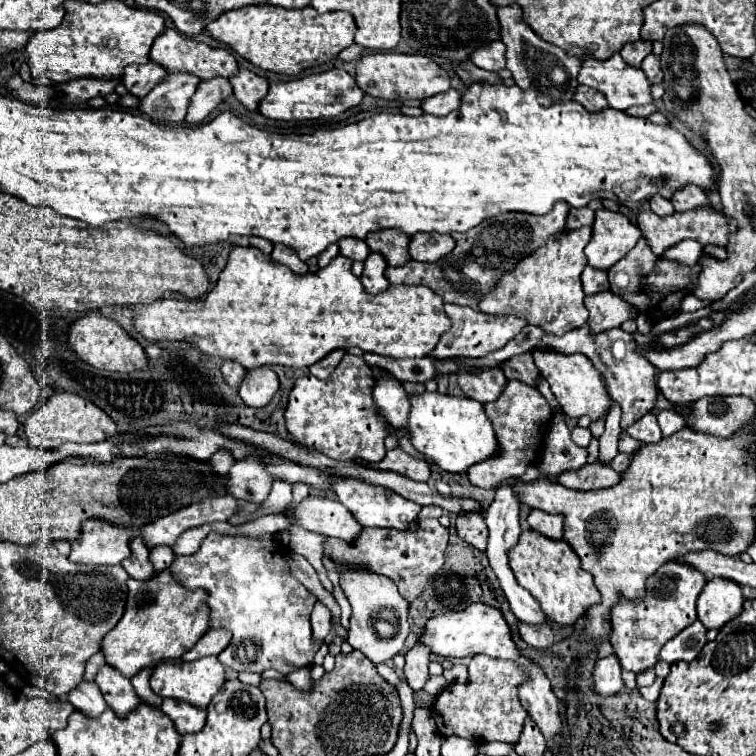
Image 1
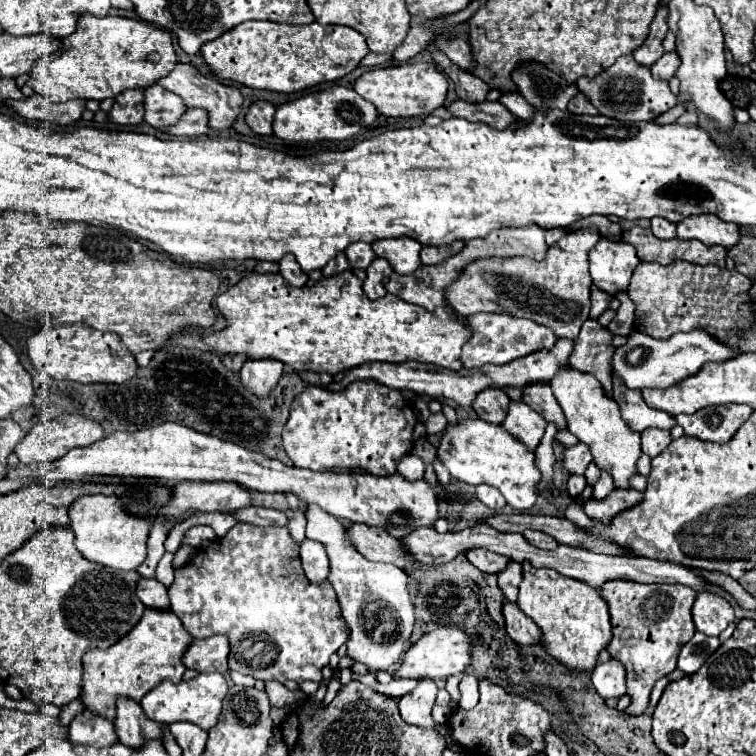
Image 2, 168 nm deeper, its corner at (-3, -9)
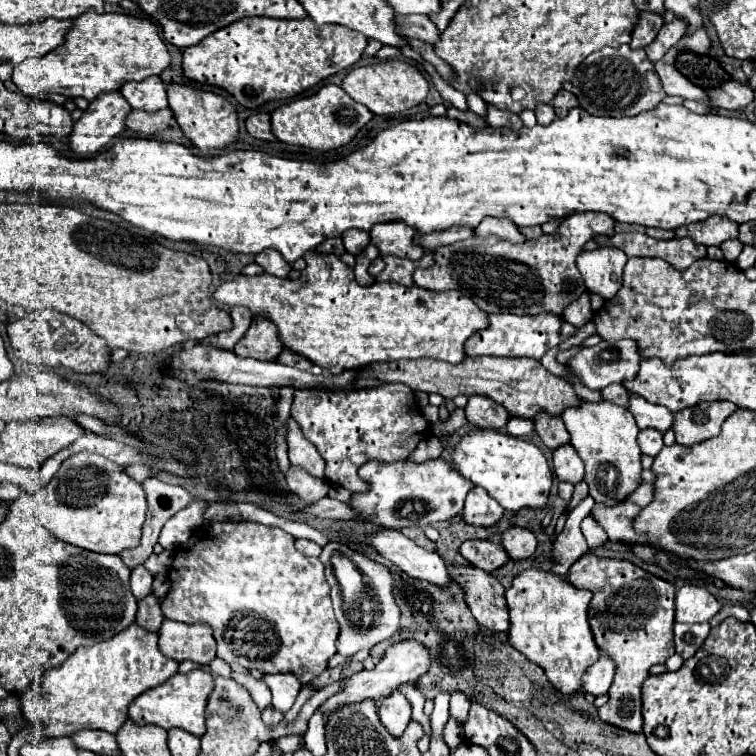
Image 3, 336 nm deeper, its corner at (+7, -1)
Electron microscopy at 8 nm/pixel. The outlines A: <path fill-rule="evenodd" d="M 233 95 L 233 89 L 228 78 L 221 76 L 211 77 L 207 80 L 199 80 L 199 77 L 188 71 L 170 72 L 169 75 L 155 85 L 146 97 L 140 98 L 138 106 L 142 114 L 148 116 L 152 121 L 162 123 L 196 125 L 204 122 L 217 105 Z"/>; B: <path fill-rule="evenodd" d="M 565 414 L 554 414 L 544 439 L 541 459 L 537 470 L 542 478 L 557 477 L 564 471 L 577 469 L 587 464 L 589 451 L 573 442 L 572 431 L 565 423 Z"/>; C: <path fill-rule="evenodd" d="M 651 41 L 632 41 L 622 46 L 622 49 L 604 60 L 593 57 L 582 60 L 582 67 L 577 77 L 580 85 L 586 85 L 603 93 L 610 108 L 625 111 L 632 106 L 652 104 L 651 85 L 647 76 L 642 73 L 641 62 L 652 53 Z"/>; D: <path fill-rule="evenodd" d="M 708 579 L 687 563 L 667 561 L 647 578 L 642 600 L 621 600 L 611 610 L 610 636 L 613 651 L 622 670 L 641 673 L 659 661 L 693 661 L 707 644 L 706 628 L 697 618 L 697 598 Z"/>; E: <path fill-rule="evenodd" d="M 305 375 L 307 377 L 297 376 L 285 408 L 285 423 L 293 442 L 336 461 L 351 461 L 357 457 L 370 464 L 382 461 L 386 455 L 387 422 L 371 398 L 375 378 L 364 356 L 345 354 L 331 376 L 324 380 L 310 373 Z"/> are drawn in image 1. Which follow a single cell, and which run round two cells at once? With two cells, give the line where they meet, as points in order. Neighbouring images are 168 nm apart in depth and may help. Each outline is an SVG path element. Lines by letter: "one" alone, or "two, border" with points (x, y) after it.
A: two, border (200, 80), (188, 104), (184, 116), (185, 121)
B: one
C: two, border (619, 52), (626, 64), (639, 69)
D: two, border (697, 620), (695, 619), (682, 628), (659, 650), (658, 657), (660, 659)
E: one

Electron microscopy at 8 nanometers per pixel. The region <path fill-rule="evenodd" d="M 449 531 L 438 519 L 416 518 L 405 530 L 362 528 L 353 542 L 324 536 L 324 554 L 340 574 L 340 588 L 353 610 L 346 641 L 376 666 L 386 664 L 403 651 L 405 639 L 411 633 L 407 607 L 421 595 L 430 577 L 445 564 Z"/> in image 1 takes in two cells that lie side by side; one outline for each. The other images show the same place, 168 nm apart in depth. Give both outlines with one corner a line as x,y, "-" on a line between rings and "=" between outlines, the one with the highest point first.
414,519
405,530
393,528
362,528
353,542
324,536
323,551
331,559
337,573
367,572
391,579
408,604
421,595
425,585
442,569
450,530
438,519
=
356,571
340,574
339,584
353,610
346,640
353,650
361,651
376,666
386,664
397,653
401,654
405,639
411,633
411,619
407,621
410,604
401,597
397,585
379,574

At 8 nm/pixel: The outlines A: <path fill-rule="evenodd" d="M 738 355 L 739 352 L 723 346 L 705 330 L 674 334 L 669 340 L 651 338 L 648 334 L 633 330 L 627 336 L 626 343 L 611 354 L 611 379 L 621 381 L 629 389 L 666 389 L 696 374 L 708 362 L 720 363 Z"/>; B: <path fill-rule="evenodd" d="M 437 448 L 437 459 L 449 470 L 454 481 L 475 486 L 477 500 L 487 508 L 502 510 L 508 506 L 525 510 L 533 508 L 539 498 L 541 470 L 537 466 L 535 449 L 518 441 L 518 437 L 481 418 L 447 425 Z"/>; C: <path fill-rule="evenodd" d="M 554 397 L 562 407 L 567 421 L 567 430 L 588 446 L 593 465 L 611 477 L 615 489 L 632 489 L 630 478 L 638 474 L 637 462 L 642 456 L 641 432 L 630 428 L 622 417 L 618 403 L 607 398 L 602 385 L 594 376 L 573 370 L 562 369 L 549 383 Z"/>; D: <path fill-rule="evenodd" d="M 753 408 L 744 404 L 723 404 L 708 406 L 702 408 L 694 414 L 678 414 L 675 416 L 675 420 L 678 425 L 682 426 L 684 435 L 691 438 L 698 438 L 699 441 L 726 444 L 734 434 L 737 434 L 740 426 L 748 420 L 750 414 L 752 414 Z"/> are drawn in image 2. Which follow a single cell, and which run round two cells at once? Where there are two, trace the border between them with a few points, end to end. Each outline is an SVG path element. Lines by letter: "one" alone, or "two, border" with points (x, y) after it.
A: one
B: two, border (475, 486), (482, 483), (491, 485), (498, 490), (507, 503)
C: one
D: one

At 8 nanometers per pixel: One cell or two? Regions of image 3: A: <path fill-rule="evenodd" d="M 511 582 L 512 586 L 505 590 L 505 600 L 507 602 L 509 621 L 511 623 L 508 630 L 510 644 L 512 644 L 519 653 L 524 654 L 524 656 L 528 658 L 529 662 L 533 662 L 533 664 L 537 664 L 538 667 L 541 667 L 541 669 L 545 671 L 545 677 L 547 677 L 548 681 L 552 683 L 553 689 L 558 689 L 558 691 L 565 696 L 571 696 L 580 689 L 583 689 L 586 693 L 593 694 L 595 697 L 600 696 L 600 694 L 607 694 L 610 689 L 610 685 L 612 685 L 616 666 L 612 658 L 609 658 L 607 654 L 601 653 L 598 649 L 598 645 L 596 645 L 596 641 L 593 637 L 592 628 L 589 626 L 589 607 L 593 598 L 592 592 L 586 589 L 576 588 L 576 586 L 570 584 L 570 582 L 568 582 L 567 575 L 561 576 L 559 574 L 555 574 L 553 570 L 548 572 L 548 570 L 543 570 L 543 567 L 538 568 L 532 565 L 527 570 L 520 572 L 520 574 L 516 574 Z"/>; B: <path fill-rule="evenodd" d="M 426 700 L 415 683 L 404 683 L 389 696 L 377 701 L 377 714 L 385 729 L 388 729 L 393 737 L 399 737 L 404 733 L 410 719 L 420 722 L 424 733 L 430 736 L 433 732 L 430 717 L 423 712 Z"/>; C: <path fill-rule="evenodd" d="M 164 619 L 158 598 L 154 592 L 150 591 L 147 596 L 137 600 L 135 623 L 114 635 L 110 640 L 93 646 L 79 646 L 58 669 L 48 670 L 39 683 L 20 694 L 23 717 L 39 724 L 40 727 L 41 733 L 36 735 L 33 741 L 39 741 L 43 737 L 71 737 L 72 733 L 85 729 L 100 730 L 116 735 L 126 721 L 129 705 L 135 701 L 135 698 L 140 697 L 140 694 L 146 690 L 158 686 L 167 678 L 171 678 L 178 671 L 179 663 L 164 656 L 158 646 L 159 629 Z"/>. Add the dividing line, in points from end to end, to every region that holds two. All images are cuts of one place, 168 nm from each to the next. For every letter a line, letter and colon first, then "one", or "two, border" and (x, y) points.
A: two, border (601, 653), (582, 674), (582, 688)
B: two, border (398, 688), (410, 703), (411, 718)
C: two, border (135, 623), (151, 632), (158, 631)

